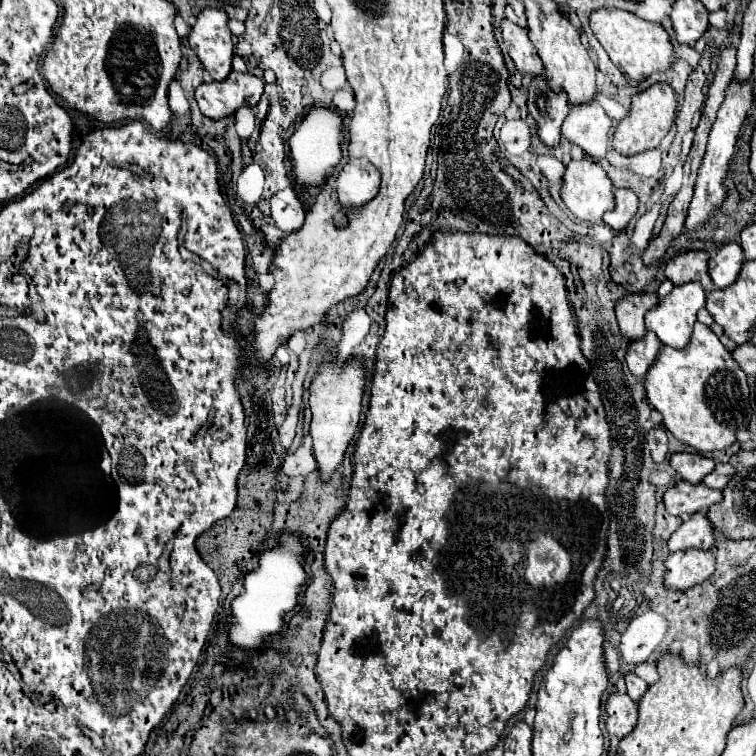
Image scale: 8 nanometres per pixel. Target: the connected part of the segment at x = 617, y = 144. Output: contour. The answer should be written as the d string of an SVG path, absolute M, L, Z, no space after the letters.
M658 82L646 88L644 92L634 94L628 116L620 120L614 130L614 140L612 140L614 150L620 152L622 156L634 156L644 150L660 148L662 140L668 136L670 128L674 126L674 116L676 116L676 96L668 84Z

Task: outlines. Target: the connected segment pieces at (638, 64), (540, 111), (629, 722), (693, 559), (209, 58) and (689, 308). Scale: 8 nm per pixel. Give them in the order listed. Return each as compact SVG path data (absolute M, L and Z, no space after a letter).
M598 8L590 14L590 28L602 44L602 48L608 52L610 60L620 68L620 72L628 78L632 86L638 86L652 72L668 70L674 62L674 50L666 30L660 24L642 20L632 12L618 8Z
M534 76L528 86L528 112L538 122L540 140L546 146L558 146L560 140L560 122L568 114L568 96L554 92L548 78Z
M610 694L606 702L606 728L610 734L610 750L616 752L618 742L628 736L638 720L638 706L628 694Z
M682 550L664 560L664 586L668 590L688 590L702 584L714 572L714 554L710 550Z
M204 8L192 26L188 42L214 80L224 80L230 74L234 42L224 10Z
M700 282L674 286L668 296L664 296L652 310L648 310L646 328L654 330L660 342L666 346L686 346L696 322L696 312L704 306L704 302L706 292Z

